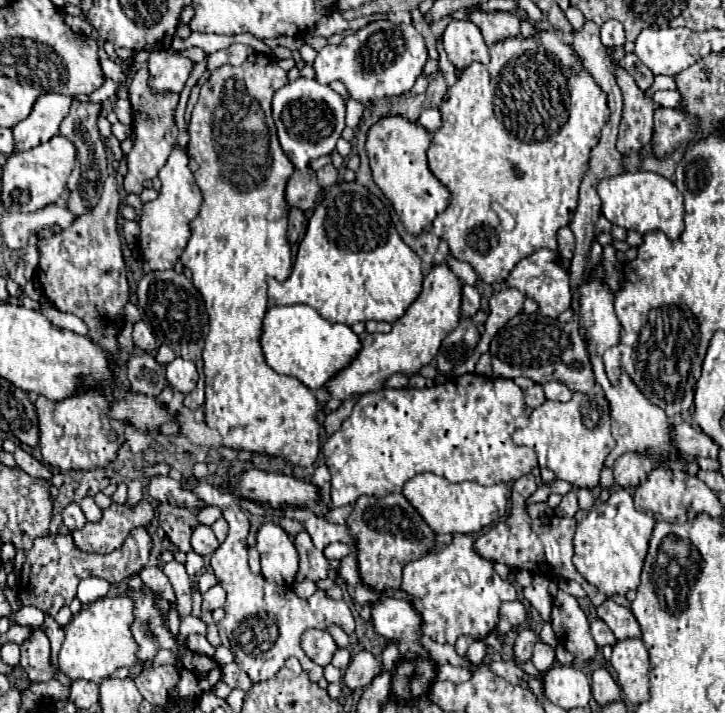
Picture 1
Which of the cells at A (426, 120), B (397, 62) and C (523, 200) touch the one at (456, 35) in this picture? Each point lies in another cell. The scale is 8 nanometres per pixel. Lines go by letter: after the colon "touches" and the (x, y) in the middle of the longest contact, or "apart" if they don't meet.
A: apart
B: apart
C: touches (480, 61)

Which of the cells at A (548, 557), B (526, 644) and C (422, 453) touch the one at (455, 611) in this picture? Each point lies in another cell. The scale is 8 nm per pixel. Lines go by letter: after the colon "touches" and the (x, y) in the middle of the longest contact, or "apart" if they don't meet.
A: touches (479, 553)
B: apart
C: apart

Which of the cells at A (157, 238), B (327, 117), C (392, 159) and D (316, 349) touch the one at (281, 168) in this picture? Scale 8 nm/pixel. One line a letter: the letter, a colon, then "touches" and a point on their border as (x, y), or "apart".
A: touches (197, 214)
B: touches (276, 127)
C: apart
D: touches (272, 367)

